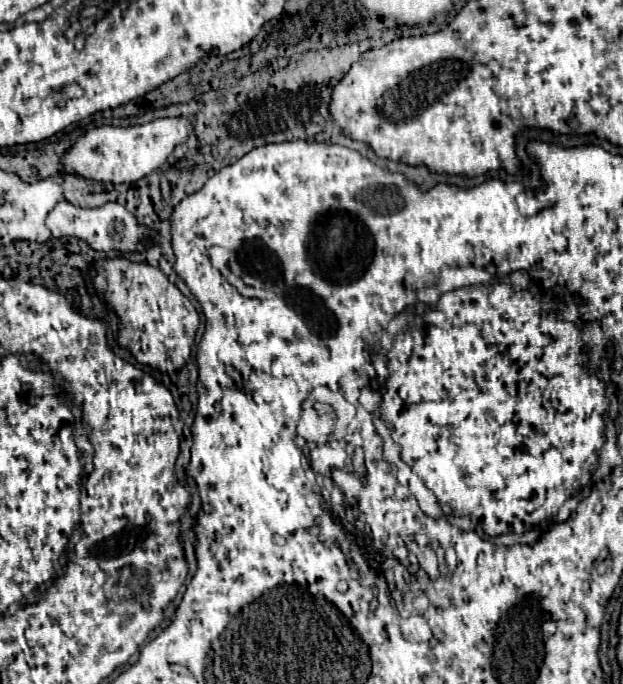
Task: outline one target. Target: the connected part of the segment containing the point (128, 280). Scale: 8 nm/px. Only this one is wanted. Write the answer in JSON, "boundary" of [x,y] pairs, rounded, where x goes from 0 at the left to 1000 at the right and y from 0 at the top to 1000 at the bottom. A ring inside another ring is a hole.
{"boundary":[[[173,379],[170,390],[170,440],[196,469],[189,501],[202,507],[228,534],[250,537],[263,545],[276,545],[305,522],[311,490],[321,475],[321,461],[311,446],[289,428],[289,423],[270,411],[270,405],[234,385],[212,385],[205,379]]]}

